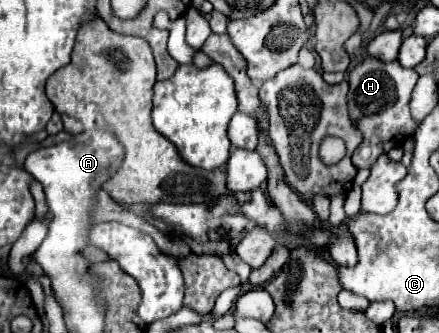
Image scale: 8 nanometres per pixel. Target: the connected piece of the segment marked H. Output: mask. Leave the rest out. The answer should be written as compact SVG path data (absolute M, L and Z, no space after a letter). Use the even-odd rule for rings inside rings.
M366 57L350 71L348 109L354 119L354 125L364 135L364 141L358 145L358 149L352 155L352 163L356 169L372 167L380 155L388 153L394 147L400 147L408 137L416 133L420 121L414 121L410 113L410 99L418 77L420 75L414 69L404 69L398 61L384 63L374 57ZM362 107L372 107L372 109L364 111Z

